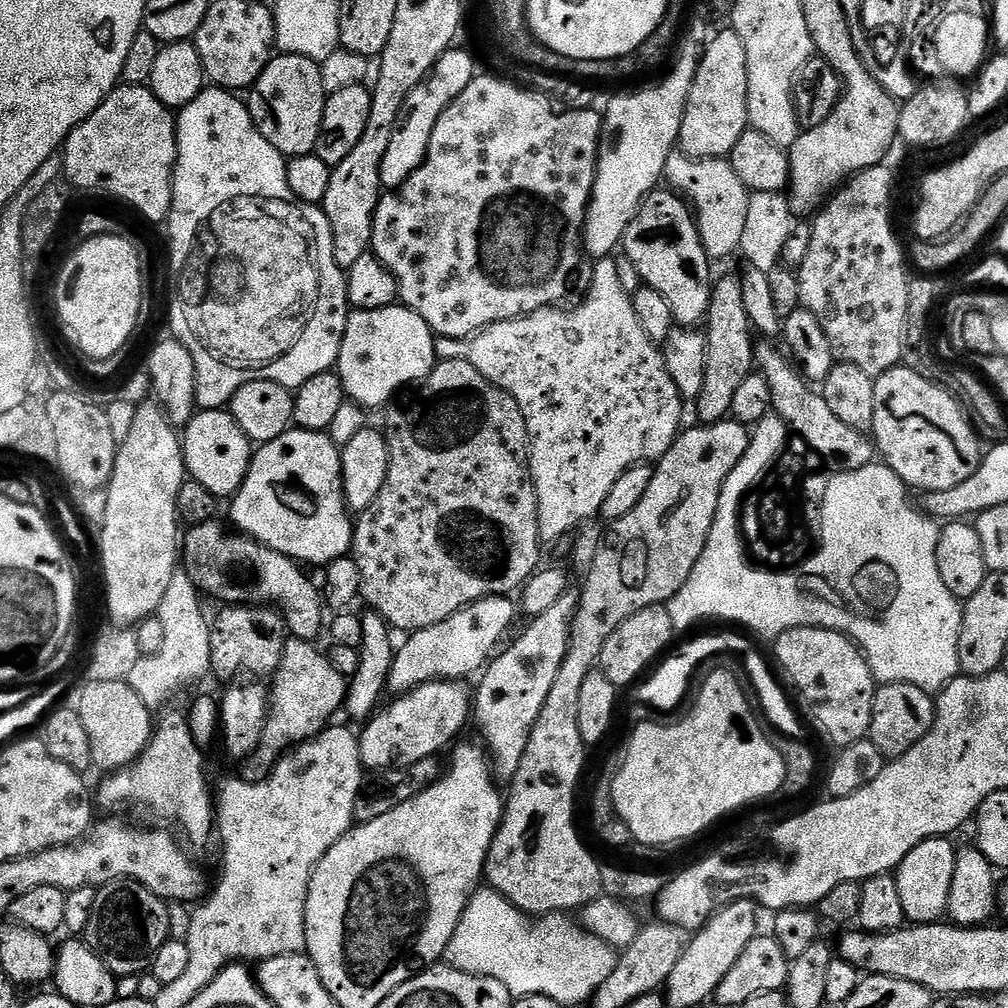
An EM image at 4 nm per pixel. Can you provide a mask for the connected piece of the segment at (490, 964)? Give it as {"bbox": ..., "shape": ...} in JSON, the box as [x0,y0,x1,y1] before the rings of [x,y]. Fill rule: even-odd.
{"bbox":[443,886,618,1006],"shape":[[[481,886],[476,889],[475,894],[468,900],[466,910],[454,930],[454,938],[450,938],[450,942],[446,946],[443,959],[446,961],[447,967],[457,968],[459,972],[465,972],[471,976],[489,976],[498,982],[502,982],[502,986],[506,986],[506,990],[513,998],[522,996],[545,996],[546,998],[554,998],[554,1002],[558,1002],[562,1006],[568,1006],[568,1004],[587,1005],[591,1001],[592,995],[598,990],[598,986],[602,986],[602,982],[606,982],[606,978],[610,978],[610,974],[614,974],[614,966],[618,959],[618,952],[617,949],[610,947],[606,942],[602,942],[602,938],[594,938],[594,934],[590,934],[586,929],[580,927],[579,923],[567,912],[546,912],[537,918],[535,915],[524,912],[520,908],[515,908],[495,888]]]}

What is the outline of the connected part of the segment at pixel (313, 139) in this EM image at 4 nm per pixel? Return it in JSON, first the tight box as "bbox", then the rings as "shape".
{"bbox":[246,55,326,158],"shape":[[[273,55],[258,82],[247,93],[246,103],[262,138],[266,138],[266,142],[286,158],[313,155],[316,143],[320,141],[326,99],[320,68],[321,65],[310,58]]]}

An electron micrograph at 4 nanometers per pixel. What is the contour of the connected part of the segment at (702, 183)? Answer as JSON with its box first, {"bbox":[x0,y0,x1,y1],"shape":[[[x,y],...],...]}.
{"bbox":[663,150,749,261],"shape":[[[674,150],[666,158],[663,179],[667,187],[675,190],[690,205],[696,217],[696,229],[700,231],[700,241],[713,261],[728,256],[739,249],[742,230],[746,230],[746,210],[749,190],[734,174],[734,166],[727,159],[695,160],[679,150]]]}

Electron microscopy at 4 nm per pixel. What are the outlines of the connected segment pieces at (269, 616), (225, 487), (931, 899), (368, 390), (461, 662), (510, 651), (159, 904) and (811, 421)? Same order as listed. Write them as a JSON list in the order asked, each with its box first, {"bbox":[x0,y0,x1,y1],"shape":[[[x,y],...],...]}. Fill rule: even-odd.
[{"bbox":[211,604,290,681],"shape":[[[233,604],[221,607],[216,620],[211,621],[212,672],[224,680],[235,681],[245,672],[248,678],[271,677],[278,670],[284,653],[284,642],[290,633],[284,623],[284,613],[272,606]]]},{"bbox":[182,410,254,498],"shape":[[[200,410],[182,432],[184,466],[191,479],[202,482],[210,494],[231,498],[242,486],[252,464],[254,445],[228,410]]]},{"bbox":[895,838,957,924],"shape":[[[937,838],[922,842],[895,869],[898,882],[898,898],[902,898],[905,921],[912,924],[937,923],[948,911],[950,882],[954,882],[954,862],[957,845],[948,838]]]},{"bbox":[338,306,438,410],"shape":[[[393,306],[378,310],[353,311],[348,317],[338,361],[338,375],[344,387],[345,397],[368,410],[380,407],[383,409],[401,388],[423,380],[432,373],[433,366],[438,363],[436,341],[437,337],[427,322],[418,318],[418,314],[414,314],[409,308]]]},{"bbox":[387,596,518,694],"shape":[[[487,596],[458,610],[446,618],[446,622],[411,633],[405,639],[408,641],[395,649],[387,691],[403,694],[432,680],[464,682],[469,679],[467,676],[475,677],[493,659],[494,653],[501,647],[500,639],[511,630],[516,612],[518,616],[518,604],[514,601],[506,596]]]},{"bbox":[474,590,577,782],"shape":[[[569,590],[550,610],[531,617],[528,629],[508,649],[505,647],[479,677],[480,689],[474,692],[474,720],[480,723],[497,781],[511,782],[518,774],[518,766],[522,766],[522,754],[526,754],[534,722],[542,714],[546,694],[550,694],[550,686],[554,686],[554,678],[558,678],[568,653],[577,603],[577,593]]]},{"bbox":[82,879,172,976],"shape":[[[123,879],[101,884],[96,893],[90,922],[82,933],[83,939],[95,945],[113,976],[140,976],[151,969],[154,954],[158,954],[160,947],[170,938],[171,932],[168,931],[172,928],[172,916],[167,907],[169,908],[169,905],[161,897],[154,895],[147,886],[139,884],[137,880]]]},{"bbox":[755,343,873,472],"shape":[[[775,343],[756,344],[755,367],[770,382],[775,415],[781,416],[789,429],[795,435],[797,432],[829,464],[825,464],[829,469],[836,472],[853,472],[862,470],[862,466],[873,463],[873,441],[865,433],[846,426],[846,422],[842,422],[842,418],[838,418],[838,414],[834,414],[834,410],[826,406],[823,395],[817,389],[816,392],[812,389],[815,387],[804,379],[795,363],[783,351],[780,353],[772,344]]]}]

